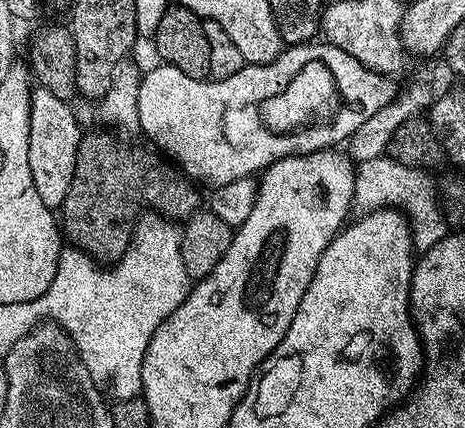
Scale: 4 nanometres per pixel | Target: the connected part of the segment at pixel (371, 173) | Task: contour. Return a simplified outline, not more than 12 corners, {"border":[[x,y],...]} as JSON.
{"border":[[391,157],[357,162],[354,200],[366,214],[409,211],[412,249],[449,234],[439,186]]}

